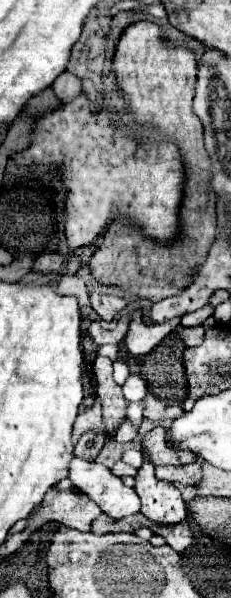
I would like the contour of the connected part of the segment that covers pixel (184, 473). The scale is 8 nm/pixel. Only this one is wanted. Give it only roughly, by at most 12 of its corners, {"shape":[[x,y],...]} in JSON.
{"shape":[[201,460],[187,466],[159,466],[159,480],[197,486],[203,478]]}

